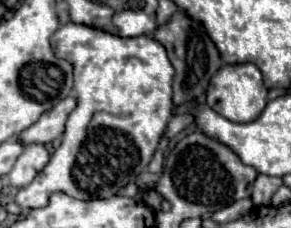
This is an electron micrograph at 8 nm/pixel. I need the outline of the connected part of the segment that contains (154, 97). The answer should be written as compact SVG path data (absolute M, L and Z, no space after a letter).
M68 22L50 38L56 56L74 64L74 88L78 106L68 116L62 144L54 150L48 166L24 188L18 190L16 202L24 210L42 208L54 192L64 192L78 200L104 200L120 194L124 186L146 172L152 154L172 116L172 76L174 68L164 52L164 46L152 36L120 38L100 32L90 26Z

